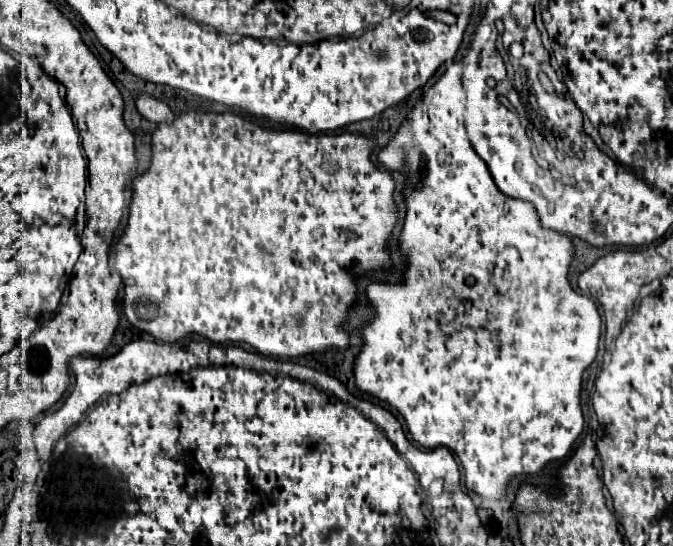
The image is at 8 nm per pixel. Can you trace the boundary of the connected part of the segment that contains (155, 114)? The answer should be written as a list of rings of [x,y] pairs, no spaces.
[[[148,93],[138,95],[138,99],[136,99],[136,107],[138,107],[140,115],[146,117],[148,121],[152,121],[152,123],[174,121],[174,113],[170,111],[170,107],[168,107],[164,101],[160,101],[160,99],[156,99],[156,97],[148,95]]]

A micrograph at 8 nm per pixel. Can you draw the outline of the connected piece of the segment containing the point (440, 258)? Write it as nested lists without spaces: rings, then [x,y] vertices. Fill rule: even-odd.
[[[452,63],[452,65],[448,65],[448,69],[446,69],[446,73],[440,77],[440,81],[424,93],[424,99],[422,99],[420,103],[414,105],[412,113],[410,113],[408,119],[402,123],[398,135],[396,135],[396,137],[394,137],[394,139],[392,139],[392,141],[380,151],[380,155],[378,155],[378,161],[380,161],[384,167],[388,167],[388,169],[410,167],[412,171],[416,171],[418,167],[422,167],[422,169],[424,169],[424,179],[418,179],[418,175],[412,173],[412,177],[410,177],[410,185],[408,185],[408,189],[406,189],[408,215],[406,215],[406,221],[404,221],[404,229],[402,229],[402,233],[400,233],[400,247],[402,247],[402,253],[404,253],[406,259],[408,259],[408,271],[406,271],[406,279],[404,279],[404,283],[402,283],[402,285],[388,285],[388,283],[372,281],[372,283],[368,285],[368,297],[370,297],[372,303],[374,303],[376,317],[374,317],[372,323],[364,329],[364,351],[362,351],[362,353],[356,357],[356,361],[354,361],[354,375],[356,375],[356,385],[358,385],[362,391],[372,393],[372,395],[378,397],[380,401],[384,401],[384,403],[396,407],[396,409],[402,413],[402,417],[404,417],[404,421],[406,421],[406,425],[408,425],[408,431],[410,431],[412,439],[414,439],[418,445],[428,447],[428,449],[436,449],[436,447],[446,447],[446,449],[450,449],[450,451],[460,459],[460,463],[462,463],[462,467],[464,467],[464,477],[466,477],[464,483],[466,483],[466,487],[468,487],[470,491],[482,495],[482,497],[488,497],[488,499],[502,499],[502,497],[504,497],[504,491],[506,491],[506,485],[508,485],[508,481],[510,481],[512,477],[536,475],[536,473],[540,473],[540,471],[544,469],[544,465],[548,465],[548,463],[552,463],[552,461],[556,461],[556,459],[564,459],[564,457],[570,453],[570,449],[572,449],[574,441],[578,439],[578,435],[582,433],[582,429],[584,429],[584,417],[582,417],[582,407],[580,407],[582,373],[586,371],[586,367],[594,361],[594,357],[596,357],[596,353],[598,353],[600,323],[602,323],[602,321],[600,321],[600,315],[598,315],[598,309],[596,309],[594,301],[592,301],[590,297],[586,297],[586,295],[578,295],[578,293],[570,287],[570,283],[568,283],[568,265],[570,265],[572,255],[574,255],[572,241],[570,241],[566,235],[560,235],[560,233],[556,233],[556,231],[550,231],[550,229],[540,227],[540,219],[538,219],[536,209],[534,209],[532,203],[528,203],[528,201],[520,201],[520,199],[512,199],[512,197],[504,195],[504,193],[496,187],[496,183],[494,183],[494,179],[492,179],[492,175],[490,175],[486,163],[484,163],[484,161],[476,155],[476,151],[472,149],[472,145],[470,145],[470,141],[468,141],[468,137],[466,137],[466,129],[464,129],[464,101],[466,101],[466,95],[464,95],[464,87],[462,87],[462,83],[460,83],[460,67],[462,67],[460,63]],[[466,277],[474,277],[476,283],[474,283],[474,285],[466,285],[466,283],[464,283]]]

